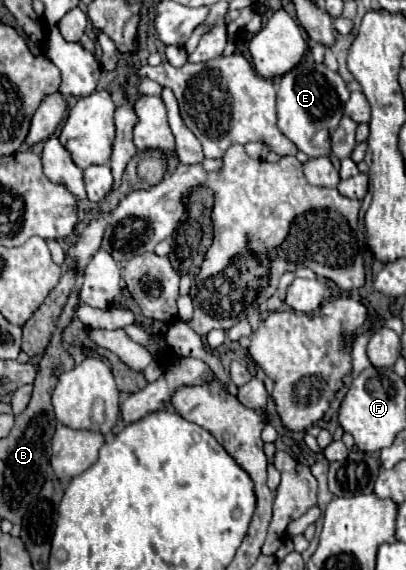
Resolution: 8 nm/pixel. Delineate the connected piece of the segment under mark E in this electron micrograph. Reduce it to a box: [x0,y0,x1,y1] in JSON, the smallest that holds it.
[277,58,349,158]

